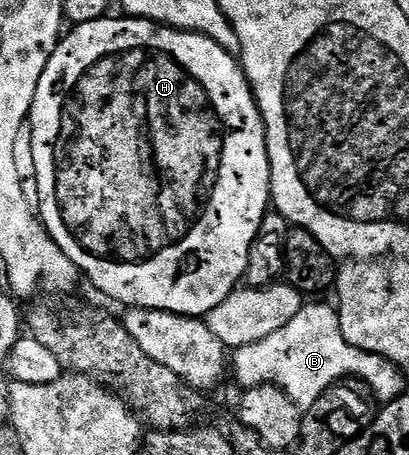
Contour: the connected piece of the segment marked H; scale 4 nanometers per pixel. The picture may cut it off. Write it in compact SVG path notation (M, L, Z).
M110 19L75 25L71 29L73 32L69 36L67 33L52 51L46 70L42 70L42 78L38 78L30 117L34 170L40 195L38 215L62 254L66 254L66 258L70 258L83 275L84 272L88 275L87 283L108 294L117 305L204 318L245 279L250 246L260 232L264 215L270 210L272 167L260 107L252 96L252 86L244 77L239 59L233 53L222 50L218 42L197 32L183 32L180 28L157 24L154 20Z

